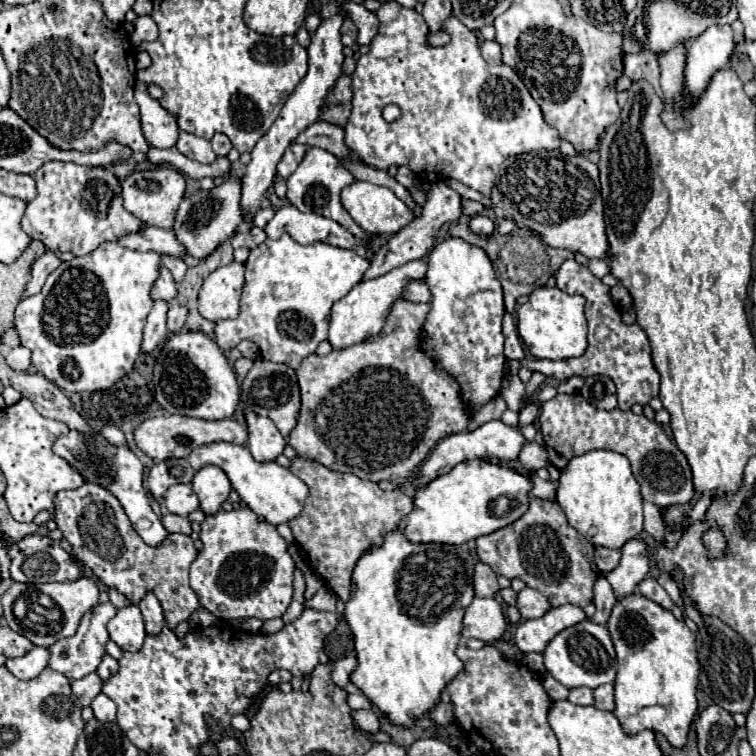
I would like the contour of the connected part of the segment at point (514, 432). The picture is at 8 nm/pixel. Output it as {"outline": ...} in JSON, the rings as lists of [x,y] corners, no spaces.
{"outline":[[[529,402],[521,412],[519,412],[519,426],[517,428],[507,428],[503,422],[499,420],[493,420],[493,422],[487,422],[483,424],[481,428],[469,432],[459,432],[459,434],[451,434],[447,438],[443,438],[433,450],[431,454],[425,458],[425,462],[419,466],[419,472],[415,474],[415,480],[413,480],[413,486],[415,488],[425,488],[429,482],[433,482],[437,476],[441,474],[447,474],[455,464],[459,462],[465,462],[465,460],[473,460],[473,458],[497,458],[497,460],[513,460],[517,458],[521,446],[525,444],[525,438],[521,434],[521,426],[525,424],[531,424],[539,414],[539,404],[537,402]]]}

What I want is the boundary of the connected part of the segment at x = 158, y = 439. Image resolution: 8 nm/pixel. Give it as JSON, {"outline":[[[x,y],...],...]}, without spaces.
{"outline":[[[159,416],[145,420],[135,430],[135,442],[137,446],[151,458],[167,460],[167,458],[187,458],[193,448],[207,446],[213,442],[229,442],[237,446],[247,446],[247,428],[239,424],[237,420],[223,418],[223,420],[201,420],[201,418],[189,418],[189,416]]]}

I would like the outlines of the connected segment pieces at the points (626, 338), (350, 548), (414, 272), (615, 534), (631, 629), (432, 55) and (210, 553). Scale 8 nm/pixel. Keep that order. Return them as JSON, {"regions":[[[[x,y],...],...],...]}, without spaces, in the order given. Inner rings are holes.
{"regions":[[[[565,260],[561,268],[555,272],[557,288],[561,288],[567,294],[579,294],[587,300],[587,320],[589,320],[589,346],[583,356],[579,358],[567,358],[567,360],[537,360],[537,358],[525,358],[521,362],[509,360],[505,368],[511,374],[517,374],[521,366],[531,368],[533,372],[541,372],[555,380],[567,380],[571,376],[591,376],[591,374],[605,374],[609,376],[617,386],[617,400],[621,410],[629,410],[633,404],[647,404],[651,398],[659,394],[659,374],[655,372],[651,364],[651,346],[647,340],[647,334],[637,324],[623,324],[617,306],[609,300],[609,286],[605,286],[599,278],[595,278],[587,266]]],[[[299,456],[291,460],[289,470],[299,476],[311,492],[303,516],[291,522],[293,536],[311,560],[311,568],[325,578],[325,584],[339,596],[341,602],[347,602],[355,562],[367,548],[381,544],[385,532],[397,528],[399,522],[407,518],[407,514],[413,510],[413,498],[401,490],[385,492],[375,482],[333,472]]],[[[413,260],[413,262],[407,262],[407,264],[399,266],[399,268],[393,268],[391,272],[387,272],[387,274],[383,274],[379,278],[363,280],[355,288],[351,288],[331,308],[331,326],[329,326],[329,342],[331,342],[331,346],[335,350],[339,350],[339,348],[353,346],[357,342],[363,342],[363,340],[367,340],[371,336],[377,336],[383,330],[393,304],[399,298],[403,298],[407,284],[413,282],[413,280],[423,280],[425,272],[427,272],[427,262],[425,260]]],[[[591,450],[575,456],[561,472],[557,504],[565,510],[567,522],[593,546],[619,550],[625,542],[643,532],[643,500],[639,484],[631,474],[629,460],[613,450]]],[[[629,594],[621,598],[607,622],[611,632],[615,650],[617,650],[617,678],[615,678],[615,716],[621,722],[621,728],[627,734],[641,732],[645,728],[653,732],[661,732],[675,748],[683,748],[687,742],[687,734],[697,712],[697,678],[699,678],[699,662],[695,650],[695,638],[691,630],[687,630],[683,620],[677,620],[669,610],[647,600],[641,594]]],[[[387,2],[377,10],[379,32],[371,42],[369,54],[361,56],[357,62],[353,78],[353,112],[345,128],[345,144],[363,162],[387,170],[391,164],[409,166],[413,174],[423,182],[439,182],[443,178],[459,180],[483,196],[491,194],[493,178],[501,162],[509,156],[525,154],[531,150],[557,150],[561,144],[559,132],[545,124],[539,104],[533,100],[515,70],[507,66],[505,76],[491,78],[489,64],[481,58],[475,32],[467,30],[455,16],[445,24],[451,32],[451,42],[441,48],[431,48],[427,44],[427,24],[421,14],[409,8],[401,8],[395,2]],[[387,104],[397,104],[401,108],[401,118],[393,124],[381,118],[381,110]]],[[[251,508],[215,512],[205,518],[201,524],[199,538],[203,542],[203,550],[191,564],[191,588],[201,600],[201,606],[211,614],[223,620],[247,620],[247,618],[277,618],[283,616],[291,596],[293,596],[293,572],[295,564],[287,552],[287,542],[279,536],[277,528],[271,524],[259,522]]]]}

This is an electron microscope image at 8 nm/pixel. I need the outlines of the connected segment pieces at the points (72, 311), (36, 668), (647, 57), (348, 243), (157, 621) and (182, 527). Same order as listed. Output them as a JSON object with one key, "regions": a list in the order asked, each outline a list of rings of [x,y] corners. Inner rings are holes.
{"regions":[[[[107,242],[87,256],[63,262],[51,272],[41,292],[21,300],[15,310],[15,330],[21,346],[33,352],[31,362],[35,370],[69,392],[105,390],[129,374],[141,350],[141,334],[147,314],[153,308],[149,290],[157,278],[159,264],[161,258],[155,252],[135,252],[117,242]]],[[[33,646],[25,656],[7,660],[5,666],[19,680],[31,680],[31,678],[39,676],[39,672],[47,666],[47,662],[49,662],[49,648],[45,648],[45,646]]],[[[641,50],[637,54],[625,54],[623,56],[623,68],[625,74],[637,82],[637,80],[645,80],[651,86],[655,86],[655,92],[663,98],[663,92],[659,88],[659,54],[655,54],[653,50]]],[[[291,204],[275,212],[273,220],[265,226],[265,232],[269,238],[279,238],[281,234],[289,234],[299,244],[325,242],[345,250],[351,250],[355,246],[369,246],[375,240],[375,236],[357,238],[335,220],[329,220],[313,212],[299,212]]],[[[147,592],[143,596],[143,600],[139,602],[139,608],[143,612],[145,618],[145,628],[149,634],[159,632],[159,628],[163,626],[163,608],[159,604],[159,600],[153,596],[153,592]]],[[[165,514],[161,518],[163,526],[167,532],[181,532],[181,534],[191,534],[191,522],[187,516],[177,516],[177,514]]]]}

